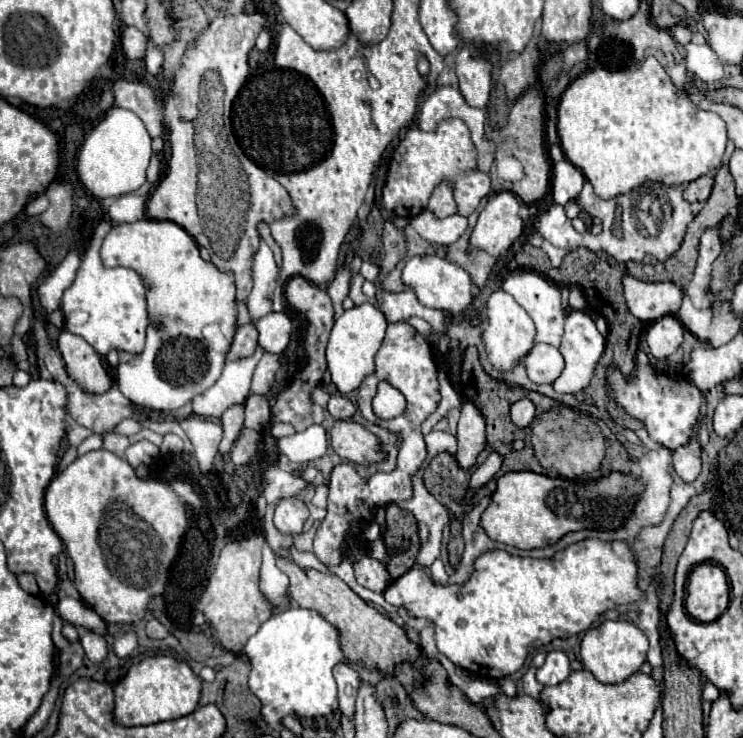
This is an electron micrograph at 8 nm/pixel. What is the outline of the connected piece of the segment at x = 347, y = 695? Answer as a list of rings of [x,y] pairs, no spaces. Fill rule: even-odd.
[[[337,665],[335,669],[337,669],[337,685],[339,685],[339,709],[345,717],[353,719],[353,713],[355,713],[353,697],[359,693],[361,677],[355,669],[347,665]]]

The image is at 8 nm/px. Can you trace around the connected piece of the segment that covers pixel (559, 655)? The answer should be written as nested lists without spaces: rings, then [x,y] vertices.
[[[551,651],[545,659],[545,665],[537,669],[537,681],[541,685],[559,685],[569,677],[569,659],[563,651]]]

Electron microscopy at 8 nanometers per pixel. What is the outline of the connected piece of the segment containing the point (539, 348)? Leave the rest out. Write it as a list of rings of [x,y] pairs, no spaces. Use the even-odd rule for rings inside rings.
[[[535,343],[533,351],[525,357],[527,375],[537,385],[553,385],[553,381],[561,375],[563,367],[565,361],[559,349],[545,343]]]

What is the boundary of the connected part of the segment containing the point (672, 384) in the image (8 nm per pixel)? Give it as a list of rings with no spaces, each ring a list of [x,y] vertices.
[[[639,351],[635,357],[635,369],[631,377],[625,377],[615,365],[607,367],[607,397],[615,405],[623,407],[627,415],[641,421],[643,427],[649,431],[649,437],[669,451],[675,451],[693,437],[701,405],[705,401],[705,395],[695,387],[693,381],[685,377],[677,379],[665,373],[657,373],[643,351]]]

